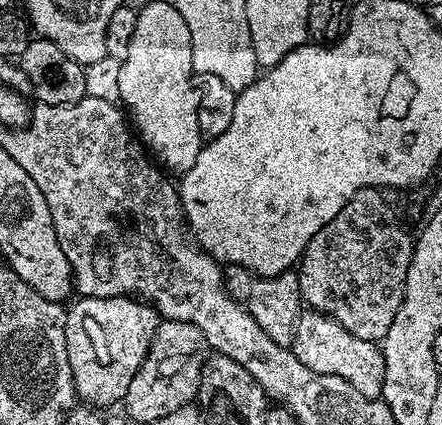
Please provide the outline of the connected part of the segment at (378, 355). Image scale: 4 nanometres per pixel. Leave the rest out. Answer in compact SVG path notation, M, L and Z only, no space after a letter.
M301 312L290 348L298 363L310 367L310 371L318 371L322 375L338 375L346 379L350 387L362 391L362 395L380 397L386 375L381 346L374 341L358 339L358 335L350 335L346 327L342 327L325 313Z

